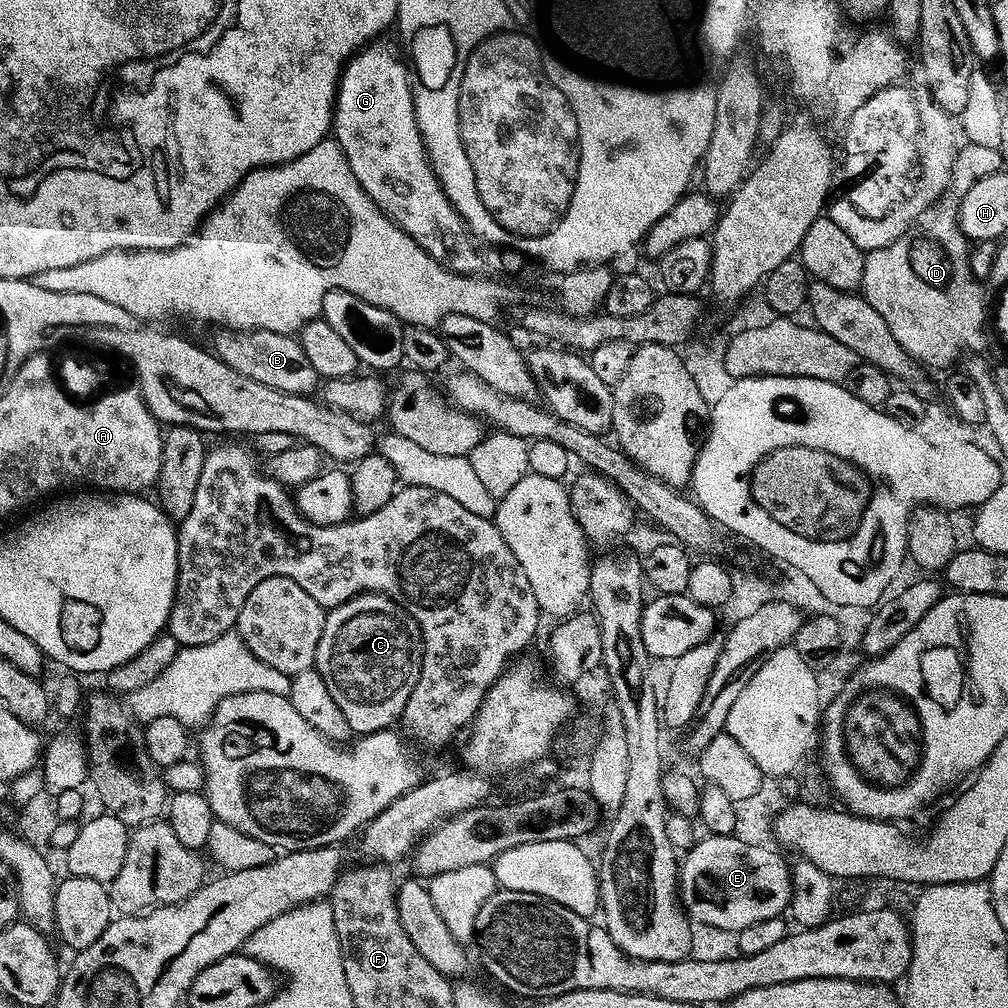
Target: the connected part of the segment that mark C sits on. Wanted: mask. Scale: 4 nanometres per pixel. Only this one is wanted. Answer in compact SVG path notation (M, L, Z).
M362 592L359 596L350 598L346 602L342 602L337 608L327 609L324 625L322 626L322 638L318 642L318 650L316 651L316 663L314 665L317 672L322 674L322 682L326 682L326 690L330 690L330 694L334 697L334 702L338 702L338 710L342 710L342 714L346 714L346 722L349 729L356 734L367 734L369 732L383 732L391 729L392 724L401 719L404 715L404 707L410 698L410 694L414 690L417 678L420 677L420 654L422 645L417 629L410 623L409 617L406 615L400 605L389 600L386 596L381 596L379 592Z

